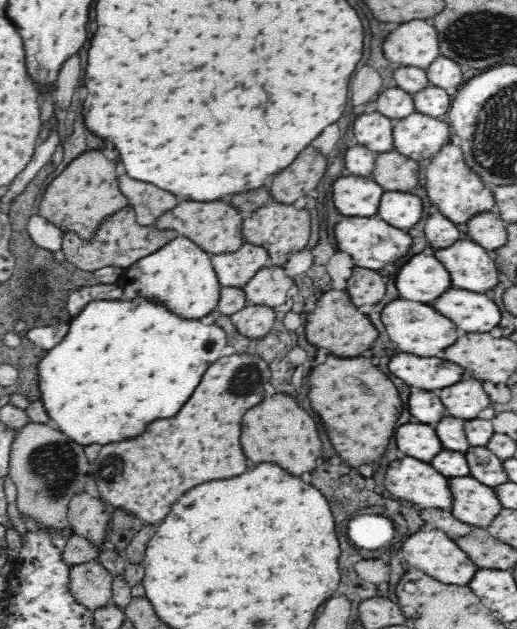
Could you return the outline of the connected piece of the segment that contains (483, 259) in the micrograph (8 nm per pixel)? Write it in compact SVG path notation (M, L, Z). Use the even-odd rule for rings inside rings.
M458 240L448 248L440 248L434 256L448 268L452 286L486 292L498 284L497 264L483 246L470 240Z

